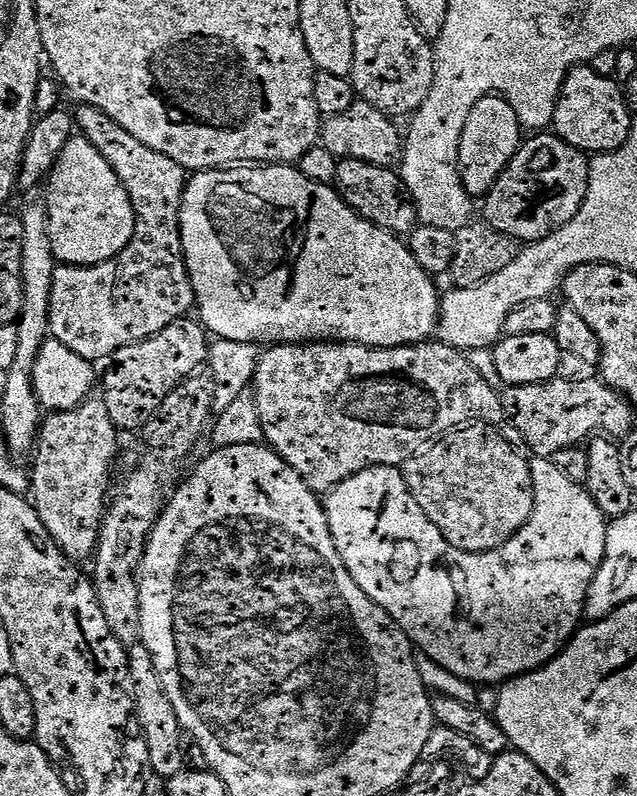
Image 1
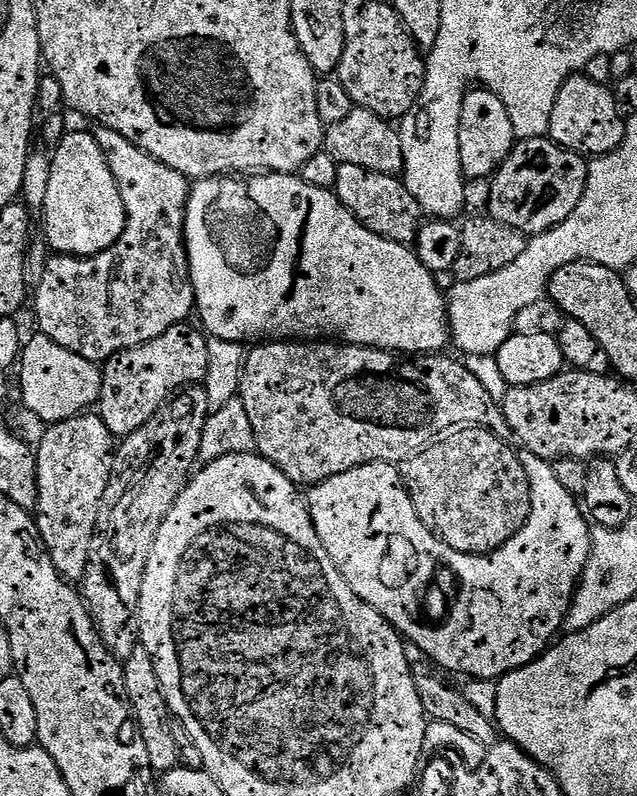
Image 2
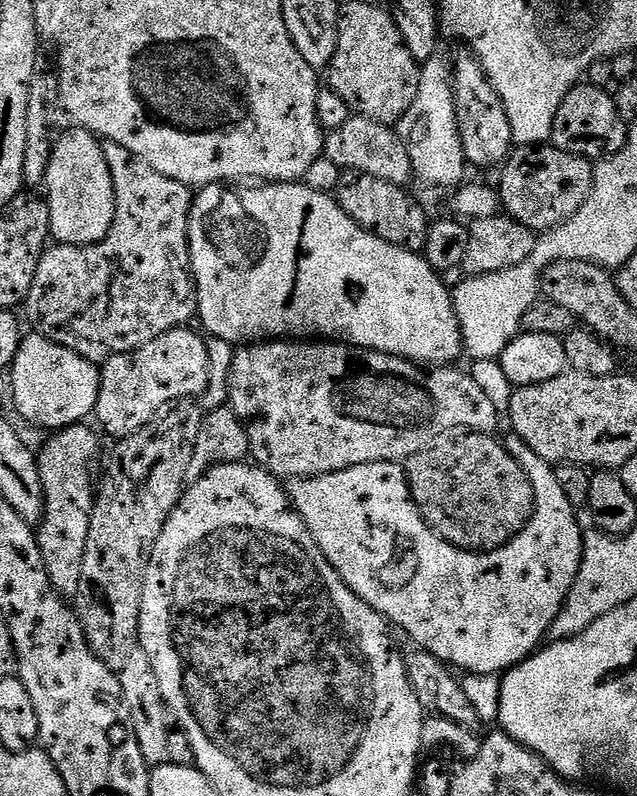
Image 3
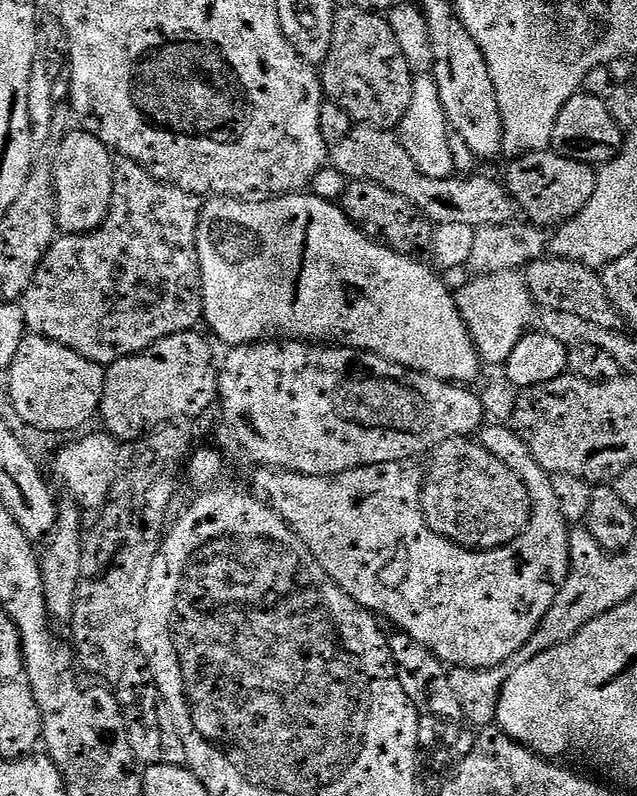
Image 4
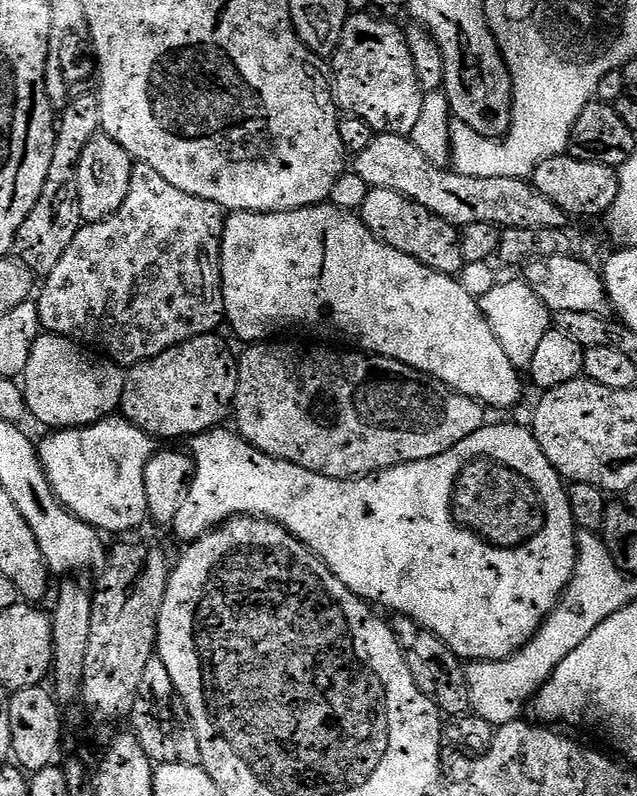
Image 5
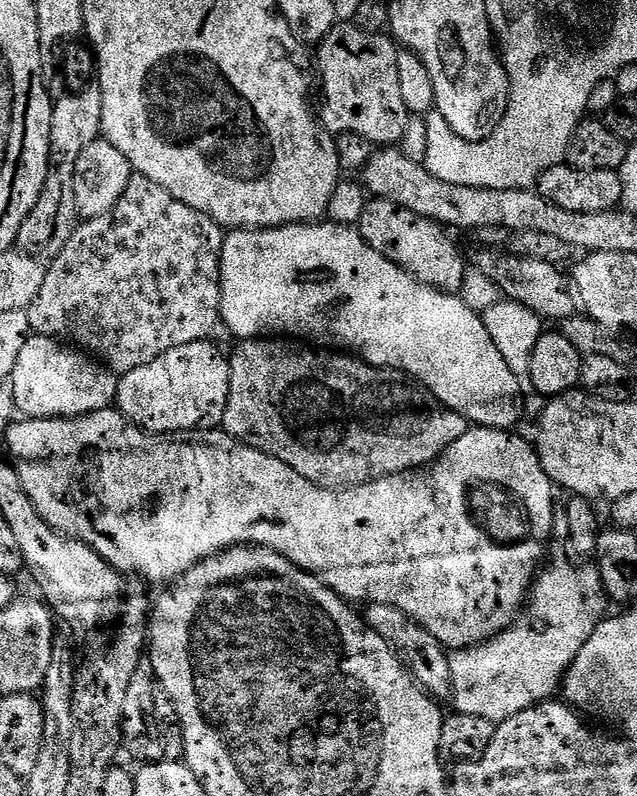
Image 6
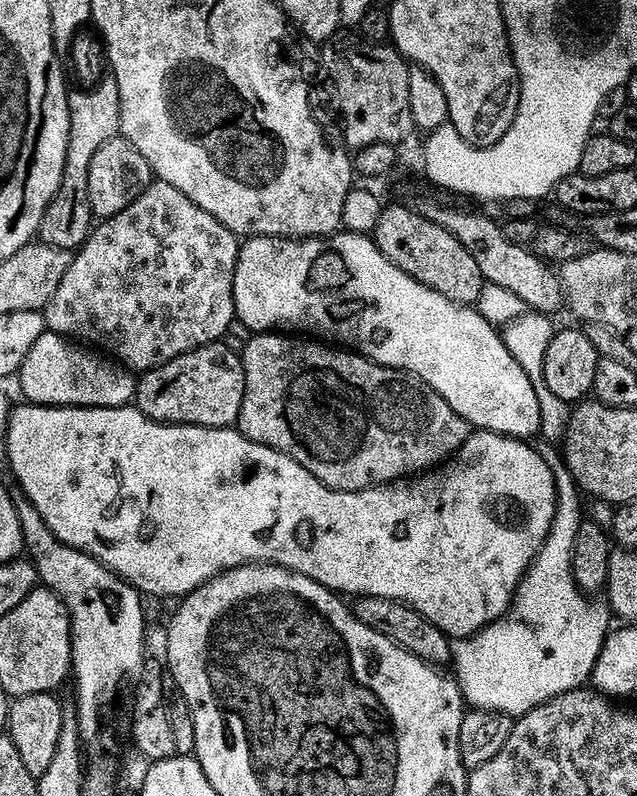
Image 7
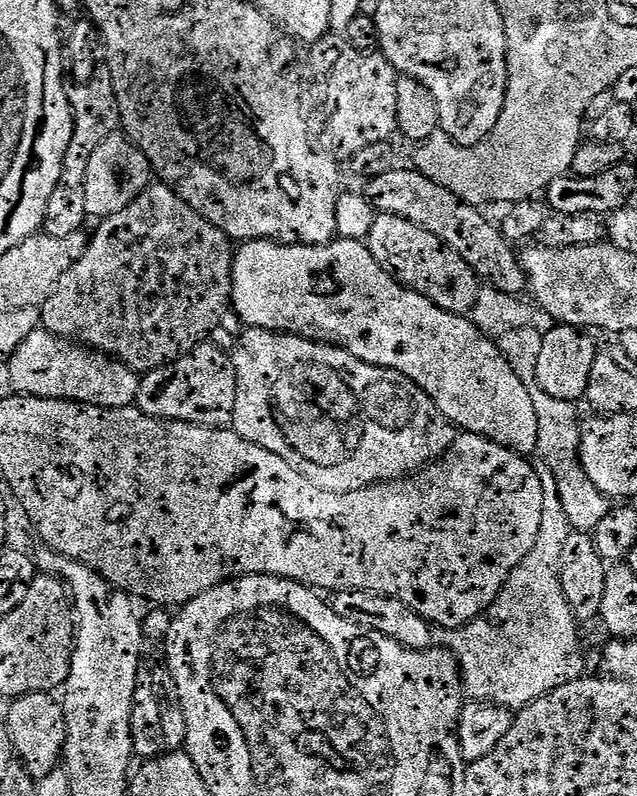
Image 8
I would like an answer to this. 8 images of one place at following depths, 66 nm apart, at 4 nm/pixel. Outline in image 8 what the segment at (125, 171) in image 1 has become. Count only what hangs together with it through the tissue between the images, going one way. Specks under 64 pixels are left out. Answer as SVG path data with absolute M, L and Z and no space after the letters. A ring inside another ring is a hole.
M163 182L153 183L126 210L118 210L118 214L110 214L99 221L96 233L91 233L88 249L78 258L74 267L58 282L58 286L50 294L50 298L42 305L42 328L45 332L52 332L55 336L62 336L66 340L85 345L95 351L103 352L114 360L121 360L130 366L137 374L153 372L192 351L197 344L205 343L208 336L220 324L224 311L229 311L232 302L232 257L234 255L233 241L222 230L218 230L202 214L198 214L183 198Z

